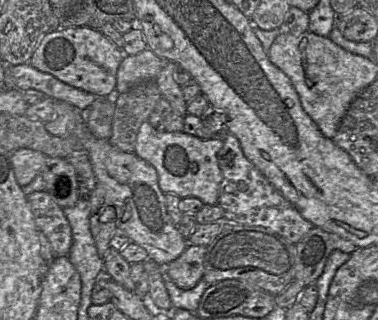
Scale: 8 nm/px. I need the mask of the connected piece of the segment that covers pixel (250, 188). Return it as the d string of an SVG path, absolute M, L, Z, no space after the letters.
M228 131L223 146L217 152L217 161L223 176L218 205L223 209L224 221L271 229L293 244L314 227L245 157L238 139Z

